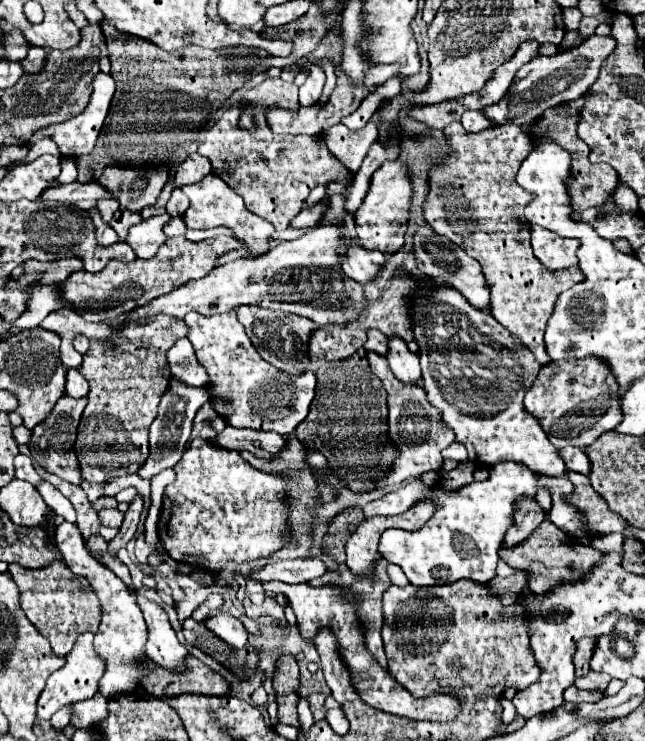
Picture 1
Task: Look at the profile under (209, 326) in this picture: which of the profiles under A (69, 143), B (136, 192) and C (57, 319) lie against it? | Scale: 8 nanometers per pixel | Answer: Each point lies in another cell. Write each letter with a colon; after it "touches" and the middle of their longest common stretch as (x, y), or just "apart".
A: apart
B: apart
C: touches (187, 326)

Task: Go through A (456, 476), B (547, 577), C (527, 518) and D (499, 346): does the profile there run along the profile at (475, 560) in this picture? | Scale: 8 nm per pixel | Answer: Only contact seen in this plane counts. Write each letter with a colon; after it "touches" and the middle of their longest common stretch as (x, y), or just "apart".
A: touches (453, 489)
B: touches (561, 529)
C: touches (510, 525)
D: touches (527, 467)

